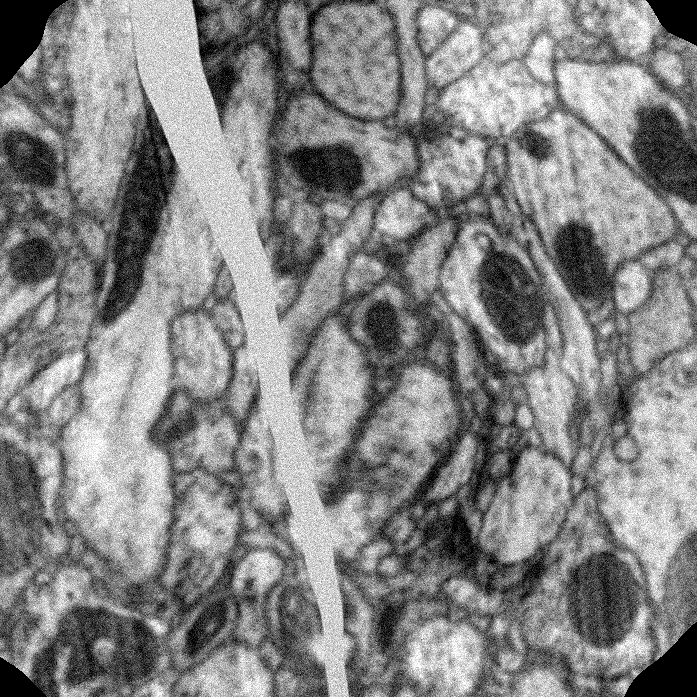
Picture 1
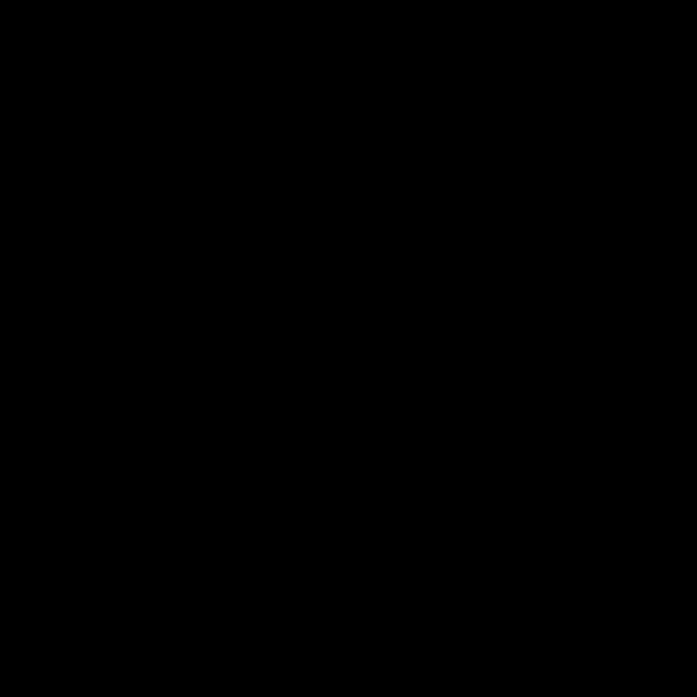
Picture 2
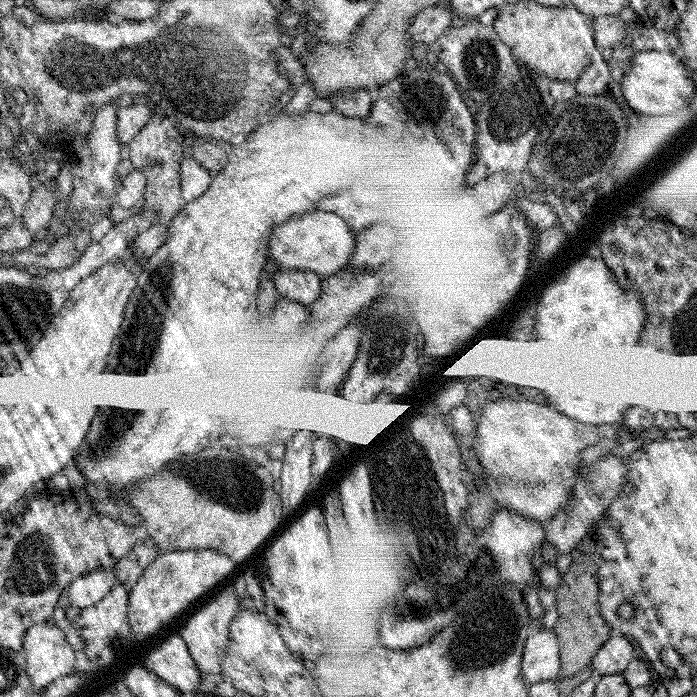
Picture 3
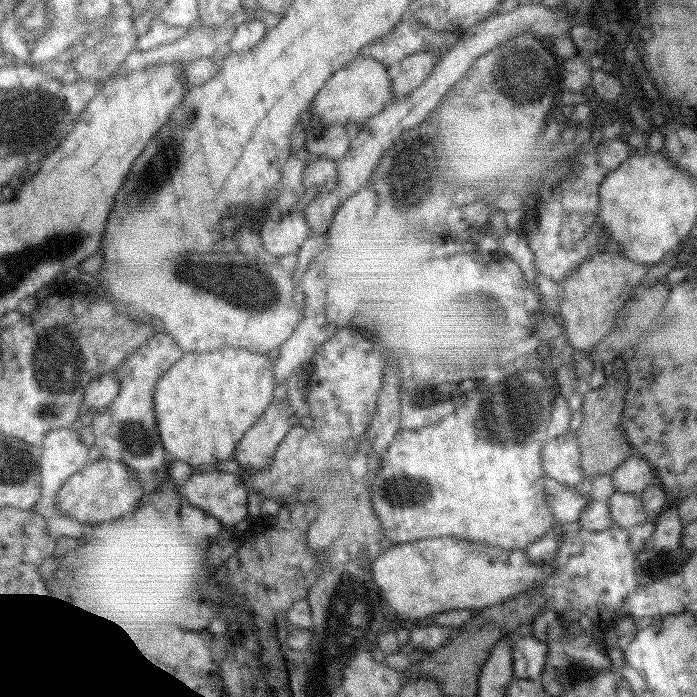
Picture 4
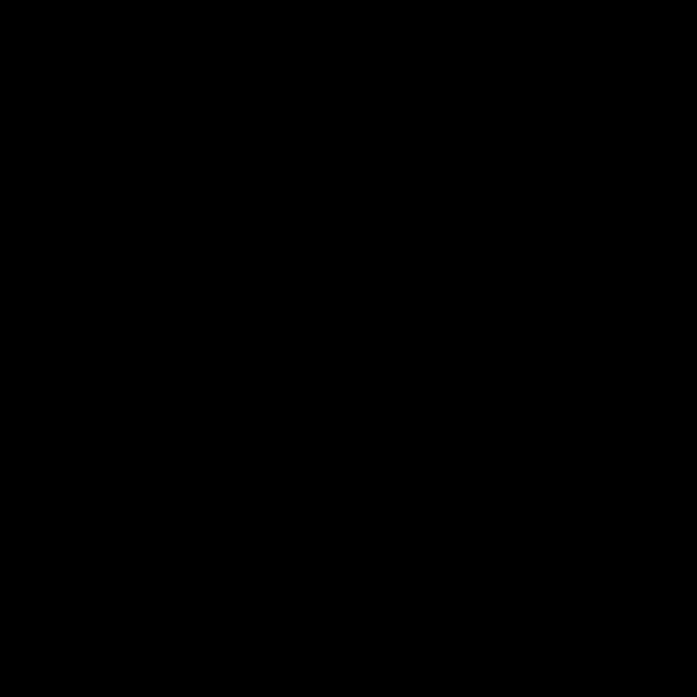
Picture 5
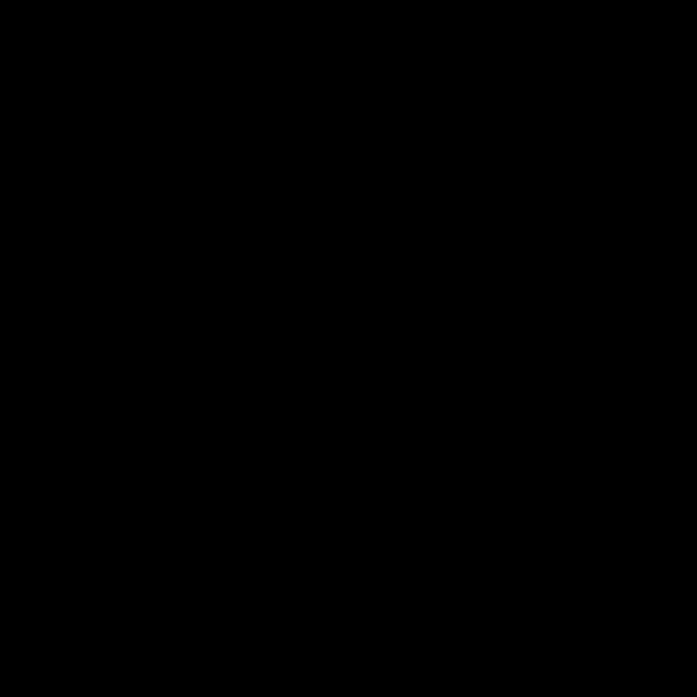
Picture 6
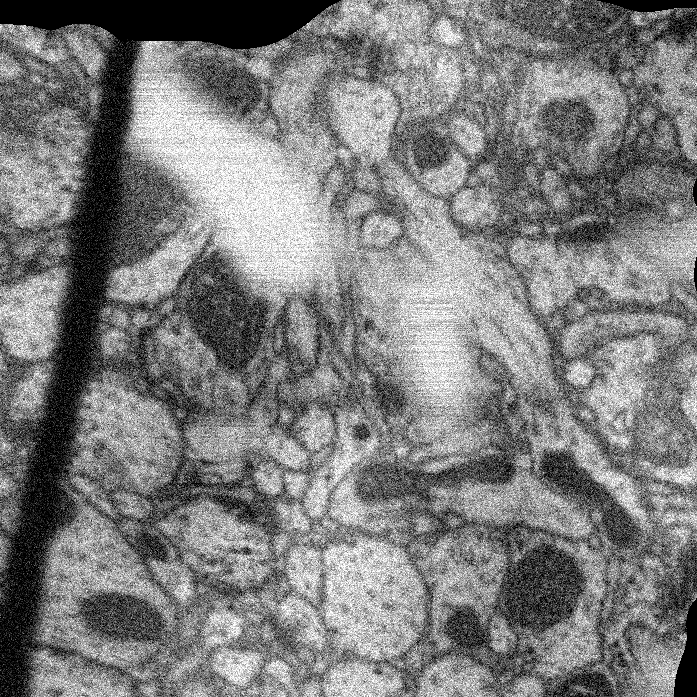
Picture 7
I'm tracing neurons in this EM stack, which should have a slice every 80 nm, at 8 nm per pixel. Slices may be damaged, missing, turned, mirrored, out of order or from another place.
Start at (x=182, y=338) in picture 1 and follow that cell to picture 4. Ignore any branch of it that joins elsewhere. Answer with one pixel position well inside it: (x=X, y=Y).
(x=356, y=93)

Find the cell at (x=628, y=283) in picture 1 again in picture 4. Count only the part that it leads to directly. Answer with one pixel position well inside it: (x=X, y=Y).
(x=562, y=457)

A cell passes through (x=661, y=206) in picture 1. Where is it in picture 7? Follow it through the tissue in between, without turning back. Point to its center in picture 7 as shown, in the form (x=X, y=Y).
(x=61, y=583)

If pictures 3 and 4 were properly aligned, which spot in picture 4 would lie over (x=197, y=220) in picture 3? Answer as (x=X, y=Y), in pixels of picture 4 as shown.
(x=238, y=68)

